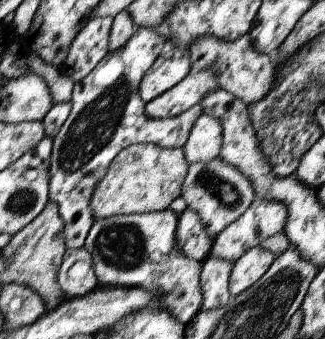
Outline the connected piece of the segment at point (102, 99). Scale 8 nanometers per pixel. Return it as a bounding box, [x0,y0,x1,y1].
[49,28,203,249]

